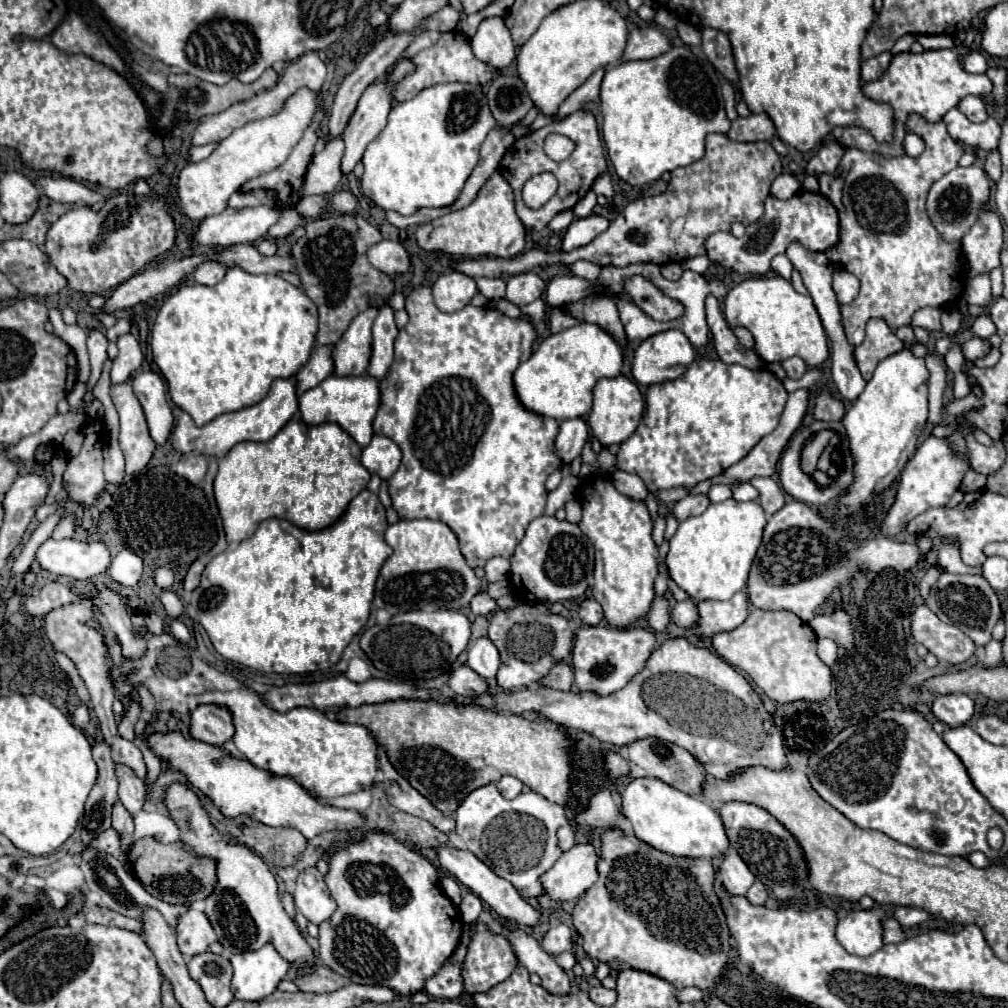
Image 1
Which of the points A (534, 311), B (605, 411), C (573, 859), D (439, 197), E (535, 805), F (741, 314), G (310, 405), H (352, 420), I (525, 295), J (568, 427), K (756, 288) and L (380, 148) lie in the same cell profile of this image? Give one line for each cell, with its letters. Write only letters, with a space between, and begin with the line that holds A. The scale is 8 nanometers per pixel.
A
B
C
D L
E
F K
G H
I
J

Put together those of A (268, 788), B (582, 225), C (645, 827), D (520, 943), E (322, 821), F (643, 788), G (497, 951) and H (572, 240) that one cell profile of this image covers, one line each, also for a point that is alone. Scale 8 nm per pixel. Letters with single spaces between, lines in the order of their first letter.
A E
B H
C F
D
G

